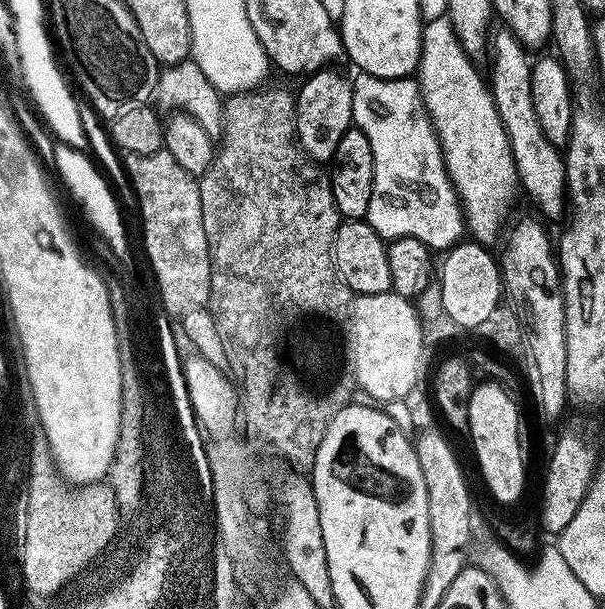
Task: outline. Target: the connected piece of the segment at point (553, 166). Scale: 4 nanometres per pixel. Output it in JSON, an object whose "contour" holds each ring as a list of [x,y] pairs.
{"contour":[[[508,29],[492,34],[489,43],[489,58],[491,57],[491,81],[489,77],[489,88],[498,109],[499,118],[506,129],[507,138],[510,141],[510,151],[515,161],[516,178],[519,180],[520,188],[525,189],[532,201],[541,209],[541,214],[546,220],[557,220],[566,218],[567,215],[567,179],[564,156],[562,152],[549,143],[545,133],[541,129],[541,123],[537,120],[537,111],[533,108],[532,81],[530,60],[528,54],[518,39]]]}

